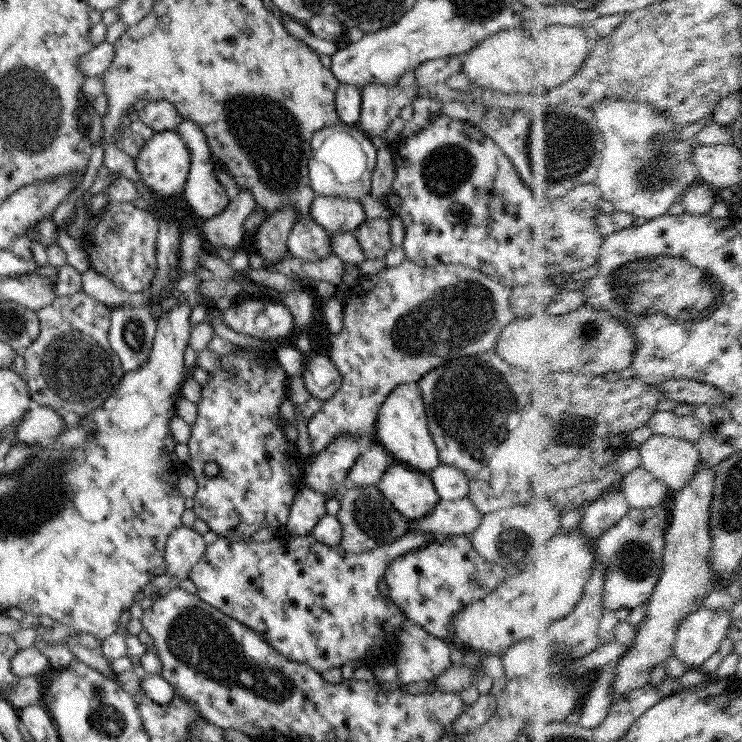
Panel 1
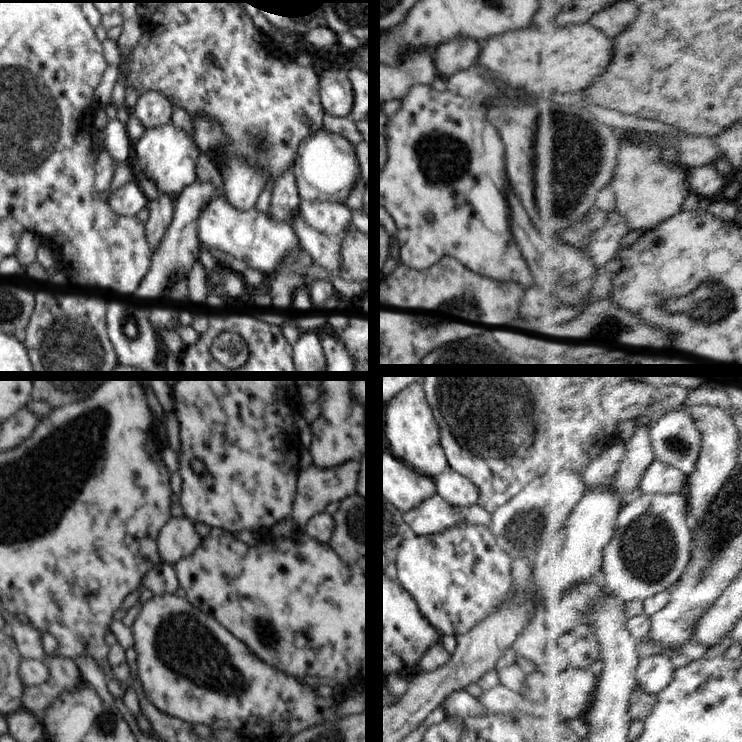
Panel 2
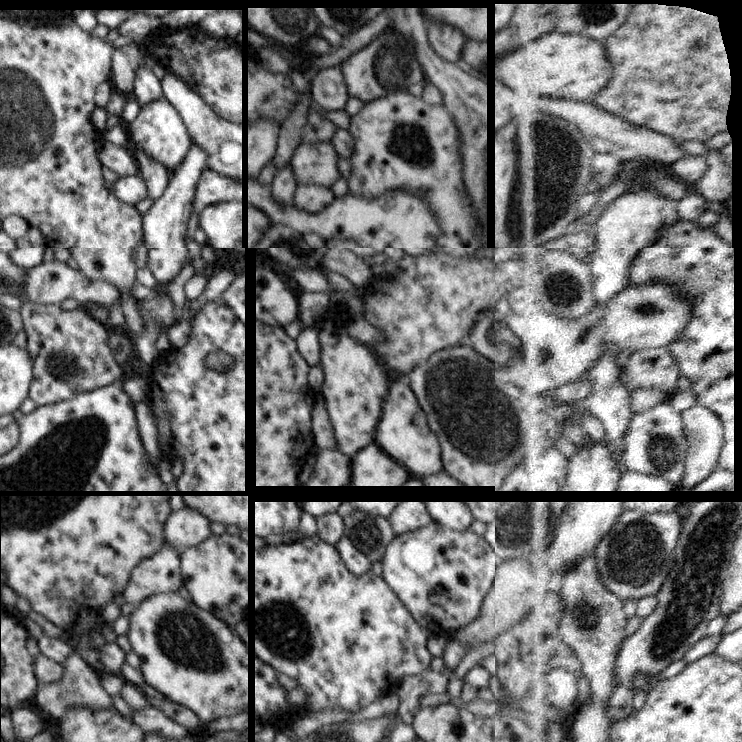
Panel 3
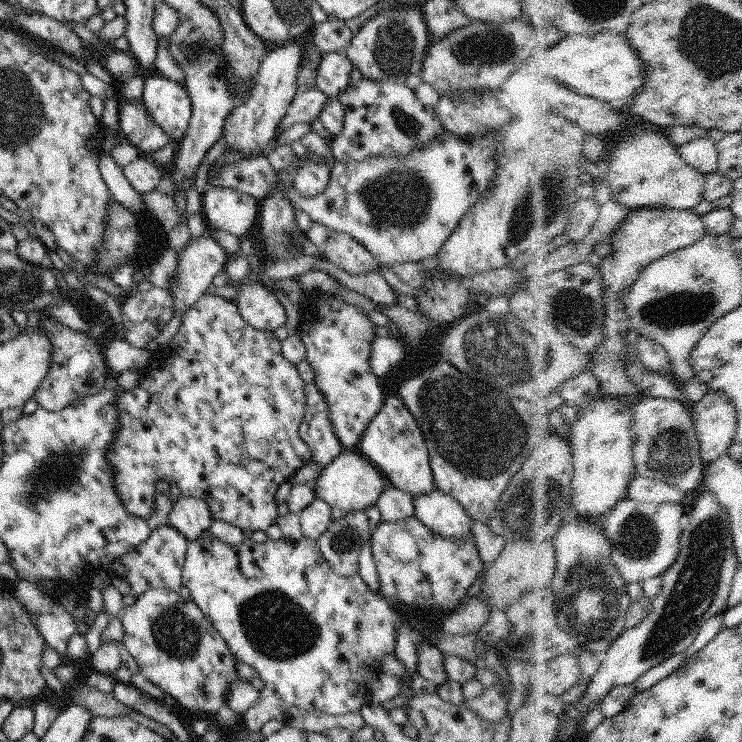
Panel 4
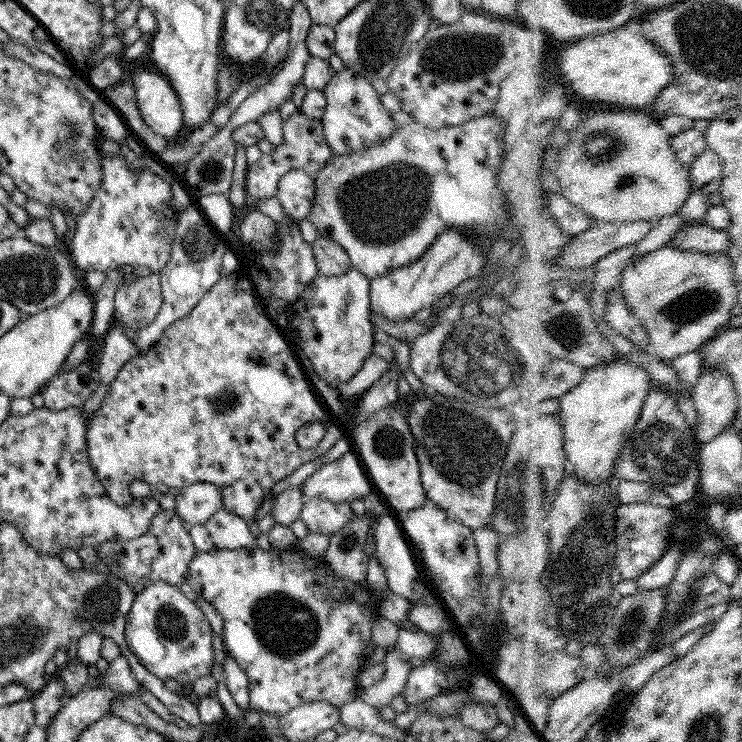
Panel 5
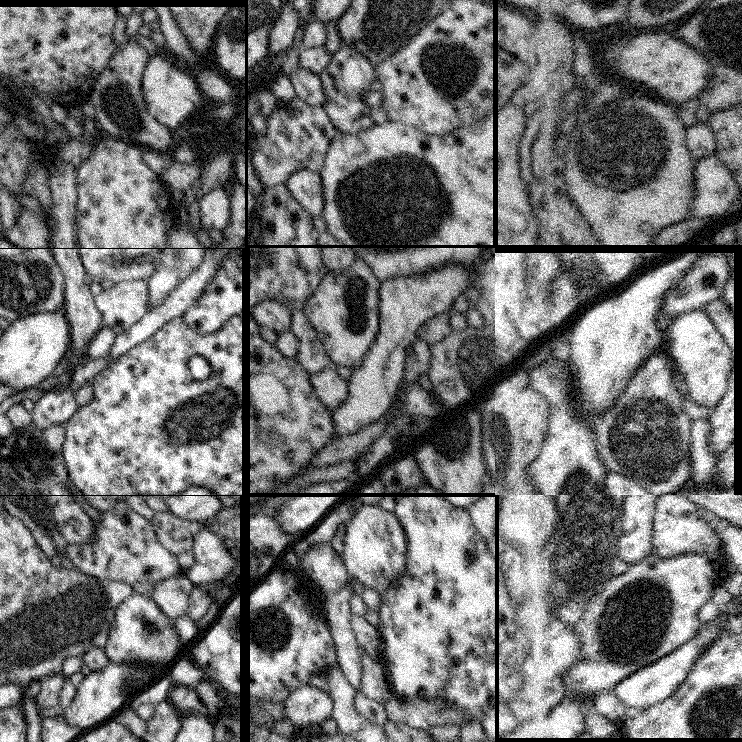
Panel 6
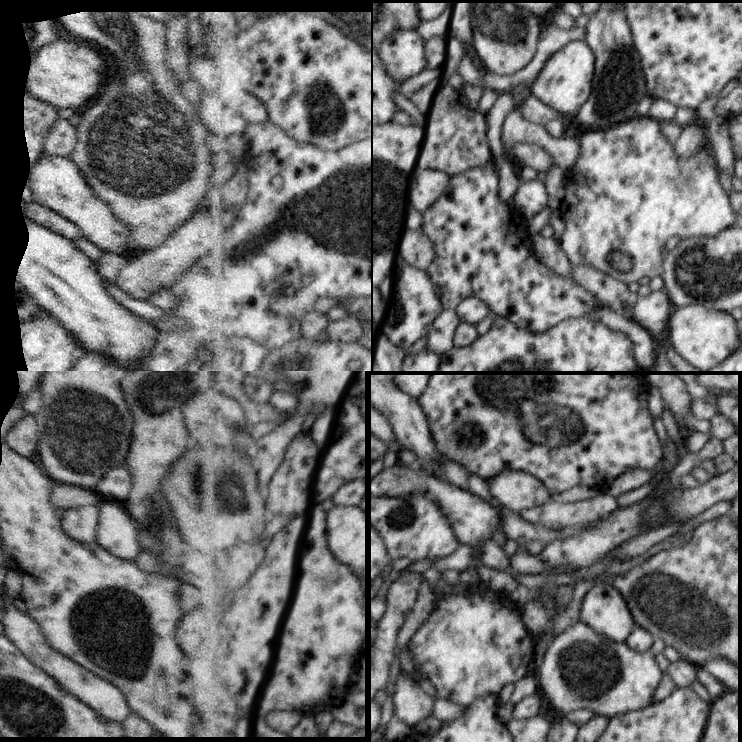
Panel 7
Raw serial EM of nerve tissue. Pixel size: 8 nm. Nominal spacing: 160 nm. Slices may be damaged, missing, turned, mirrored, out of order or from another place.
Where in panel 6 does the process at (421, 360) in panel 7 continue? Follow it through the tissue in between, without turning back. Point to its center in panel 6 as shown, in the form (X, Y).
(330, 389)

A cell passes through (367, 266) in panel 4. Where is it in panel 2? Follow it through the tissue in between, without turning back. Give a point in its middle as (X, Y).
(358, 254)

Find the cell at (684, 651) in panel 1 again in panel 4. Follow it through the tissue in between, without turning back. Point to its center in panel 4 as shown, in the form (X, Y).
(735, 487)

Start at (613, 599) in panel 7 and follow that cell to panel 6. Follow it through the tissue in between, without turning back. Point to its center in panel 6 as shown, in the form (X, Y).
(141, 633)

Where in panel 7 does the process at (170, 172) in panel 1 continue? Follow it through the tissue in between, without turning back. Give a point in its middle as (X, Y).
(564, 84)

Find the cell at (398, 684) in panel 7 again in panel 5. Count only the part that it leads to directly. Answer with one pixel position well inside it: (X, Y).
(303, 724)

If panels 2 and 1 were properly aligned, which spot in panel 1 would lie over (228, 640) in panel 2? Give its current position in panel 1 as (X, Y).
(234, 634)

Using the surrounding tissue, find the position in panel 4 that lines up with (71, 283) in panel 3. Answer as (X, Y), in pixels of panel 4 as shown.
(74, 287)

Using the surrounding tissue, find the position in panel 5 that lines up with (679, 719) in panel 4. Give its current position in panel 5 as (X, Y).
(673, 723)

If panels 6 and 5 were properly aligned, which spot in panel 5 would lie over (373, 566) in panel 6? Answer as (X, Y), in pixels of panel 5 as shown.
(391, 565)

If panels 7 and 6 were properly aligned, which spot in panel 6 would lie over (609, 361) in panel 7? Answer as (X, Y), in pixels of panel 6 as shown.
(123, 365)

